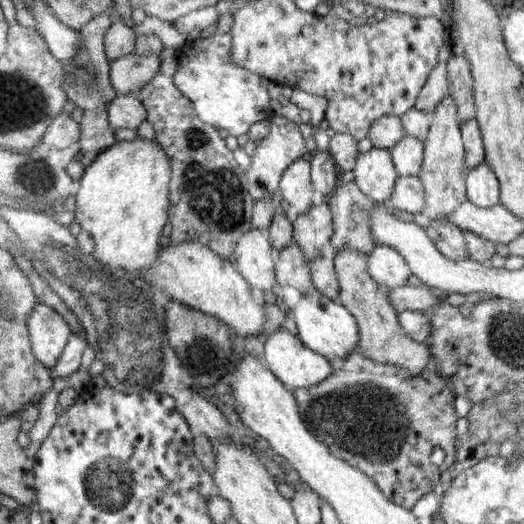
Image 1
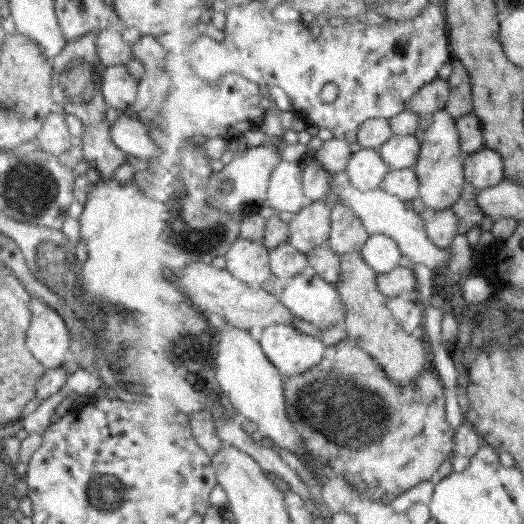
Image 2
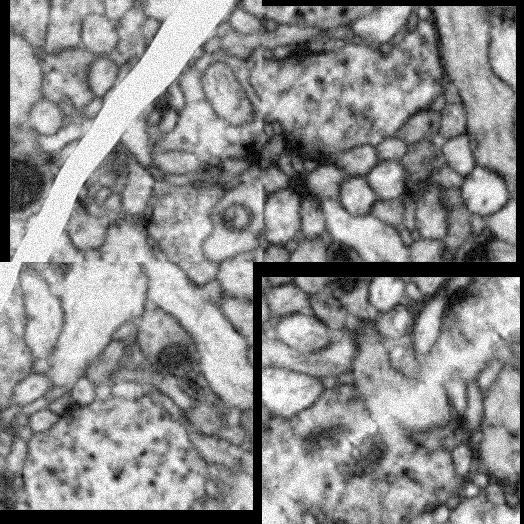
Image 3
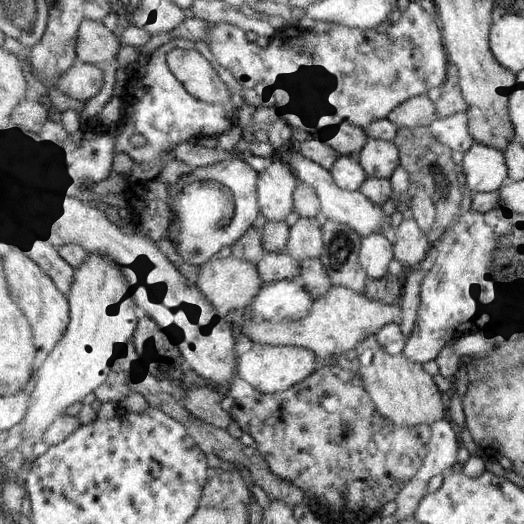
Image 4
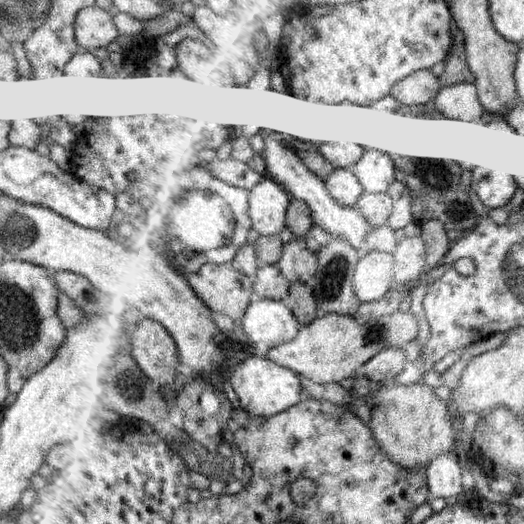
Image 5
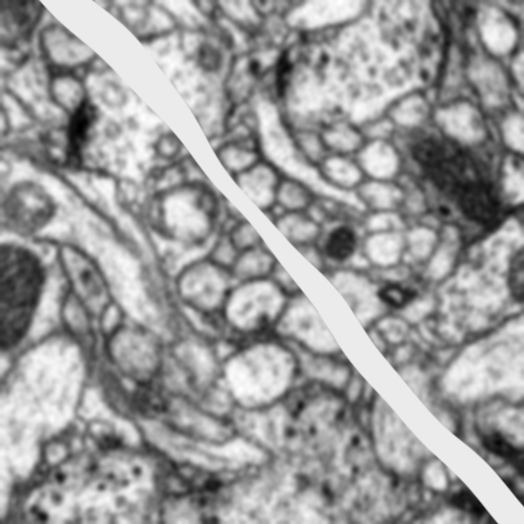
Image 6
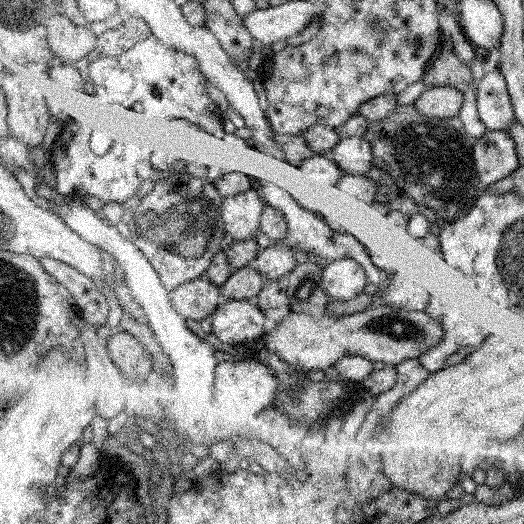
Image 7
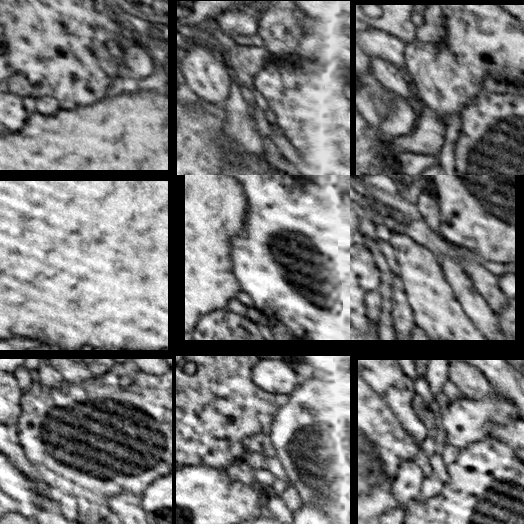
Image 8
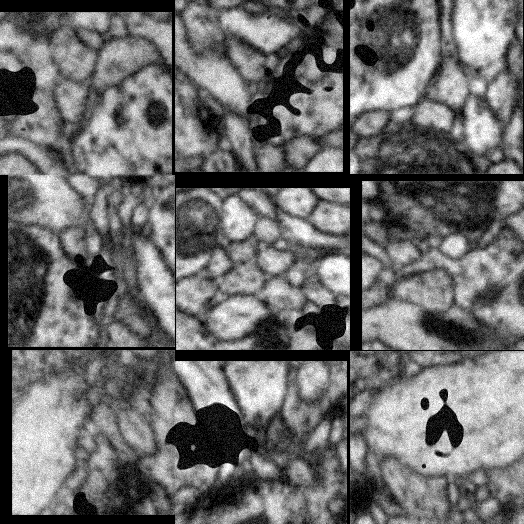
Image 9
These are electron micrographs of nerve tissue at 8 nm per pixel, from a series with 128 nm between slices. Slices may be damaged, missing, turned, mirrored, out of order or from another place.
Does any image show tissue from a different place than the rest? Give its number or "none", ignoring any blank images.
8

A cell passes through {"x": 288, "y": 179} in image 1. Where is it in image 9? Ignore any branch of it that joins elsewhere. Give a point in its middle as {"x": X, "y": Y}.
{"x": 238, "y": 219}

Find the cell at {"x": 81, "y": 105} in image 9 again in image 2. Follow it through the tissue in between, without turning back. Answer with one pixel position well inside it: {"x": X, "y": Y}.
{"x": 120, "y": 88}

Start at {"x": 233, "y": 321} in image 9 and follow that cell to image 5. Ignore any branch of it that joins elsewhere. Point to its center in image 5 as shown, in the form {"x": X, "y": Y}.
{"x": 268, "y": 323}

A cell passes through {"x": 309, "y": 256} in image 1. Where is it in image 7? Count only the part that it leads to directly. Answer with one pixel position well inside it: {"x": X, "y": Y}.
{"x": 275, "y": 262}

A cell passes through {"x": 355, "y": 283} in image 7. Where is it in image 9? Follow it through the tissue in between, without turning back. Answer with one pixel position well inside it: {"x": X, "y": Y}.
{"x": 343, "y": 274}

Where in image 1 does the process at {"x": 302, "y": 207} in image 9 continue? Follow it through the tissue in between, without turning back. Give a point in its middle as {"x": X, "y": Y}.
{"x": 376, "y": 175}

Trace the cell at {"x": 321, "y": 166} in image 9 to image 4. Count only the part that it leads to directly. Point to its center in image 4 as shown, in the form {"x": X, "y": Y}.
{"x": 379, "y": 159}

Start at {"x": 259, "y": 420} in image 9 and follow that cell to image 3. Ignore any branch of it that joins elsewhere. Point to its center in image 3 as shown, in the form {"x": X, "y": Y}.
{"x": 286, "y": 394}

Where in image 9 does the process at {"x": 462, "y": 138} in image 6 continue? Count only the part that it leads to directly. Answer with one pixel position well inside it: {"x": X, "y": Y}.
{"x": 432, "y": 115}

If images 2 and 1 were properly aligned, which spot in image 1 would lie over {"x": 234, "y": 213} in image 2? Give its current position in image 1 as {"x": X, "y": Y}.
{"x": 243, "y": 202}

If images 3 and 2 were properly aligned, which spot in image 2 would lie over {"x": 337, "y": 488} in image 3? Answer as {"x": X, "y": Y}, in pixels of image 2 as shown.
{"x": 332, "y": 465}

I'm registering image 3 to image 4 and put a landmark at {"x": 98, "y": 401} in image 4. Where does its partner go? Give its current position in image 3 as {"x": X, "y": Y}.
{"x": 91, "y": 399}

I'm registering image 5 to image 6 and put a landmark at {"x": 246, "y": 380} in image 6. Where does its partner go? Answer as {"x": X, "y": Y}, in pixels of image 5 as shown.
{"x": 247, "y": 390}

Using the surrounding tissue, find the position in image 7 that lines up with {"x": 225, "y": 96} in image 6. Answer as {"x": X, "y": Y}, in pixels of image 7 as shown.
{"x": 213, "y": 98}

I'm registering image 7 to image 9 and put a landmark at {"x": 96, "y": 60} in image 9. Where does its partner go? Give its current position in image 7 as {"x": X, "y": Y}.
{"x": 85, "y": 46}

